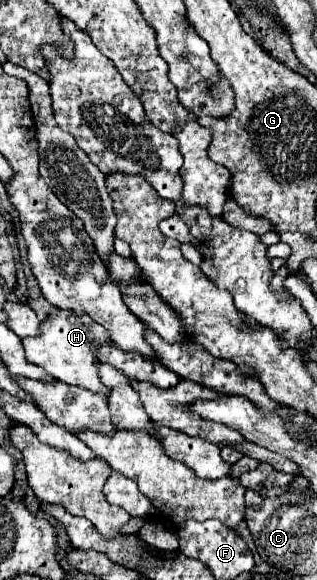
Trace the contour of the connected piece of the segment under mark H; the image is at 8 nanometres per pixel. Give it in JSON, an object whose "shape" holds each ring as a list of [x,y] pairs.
{"shape":[[[57,311],[57,313],[49,315],[41,323],[41,331],[37,337],[23,339],[25,357],[31,363],[41,365],[57,381],[77,385],[77,387],[89,389],[93,393],[107,395],[109,387],[105,387],[99,379],[99,369],[97,369],[99,361],[95,355],[95,351],[103,343],[113,343],[113,341],[109,337],[109,333],[105,333],[105,329],[101,329],[101,325],[97,325],[89,315],[77,315],[77,313],[69,313],[69,311]]]}

